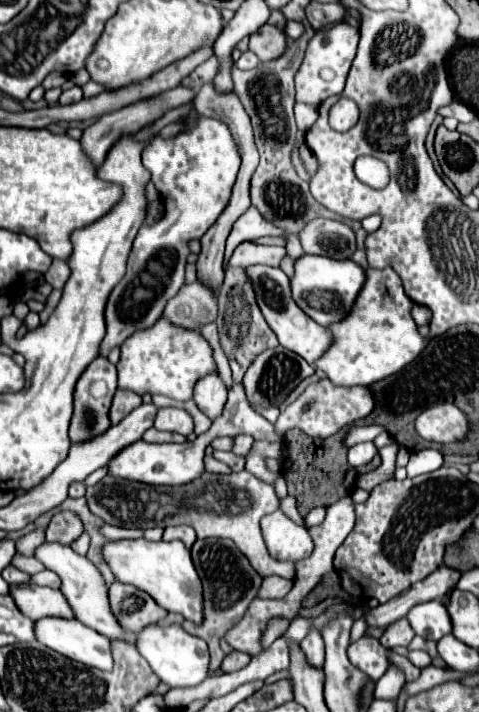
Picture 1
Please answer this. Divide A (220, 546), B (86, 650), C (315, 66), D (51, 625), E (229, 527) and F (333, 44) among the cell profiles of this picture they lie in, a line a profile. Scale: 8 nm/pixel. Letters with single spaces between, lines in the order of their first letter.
A
B D
C F
E

